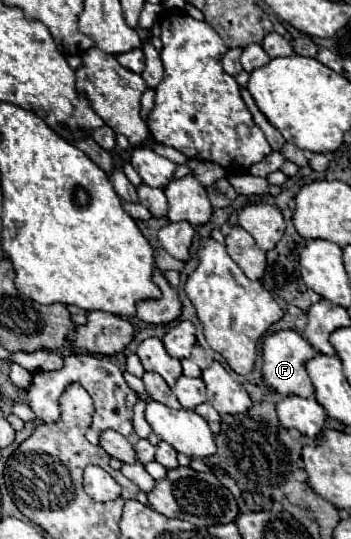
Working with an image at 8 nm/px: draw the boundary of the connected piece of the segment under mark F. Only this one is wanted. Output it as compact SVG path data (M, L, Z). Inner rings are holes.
M278 331L272 333L264 339L262 345L262 359L264 359L264 367L262 367L262 379L264 383L276 391L278 395L298 395L298 397L312 397L314 395L314 387L310 383L310 377L306 373L306 363L316 355L316 351L312 349L312 345L296 331Z

